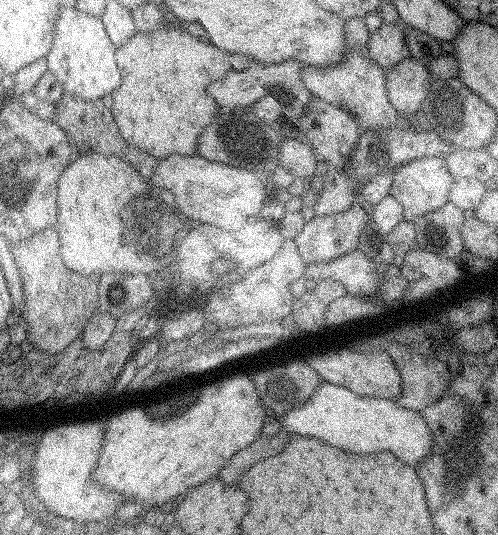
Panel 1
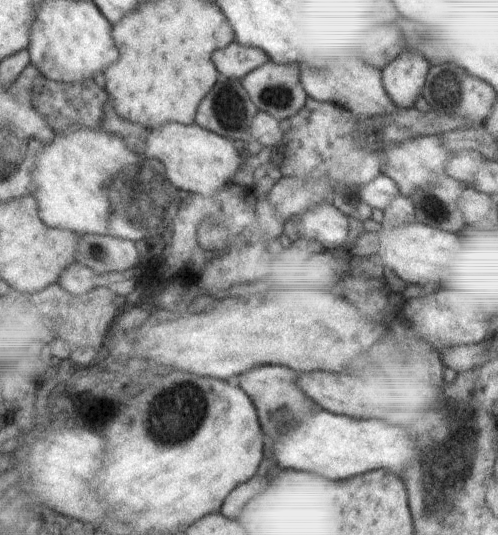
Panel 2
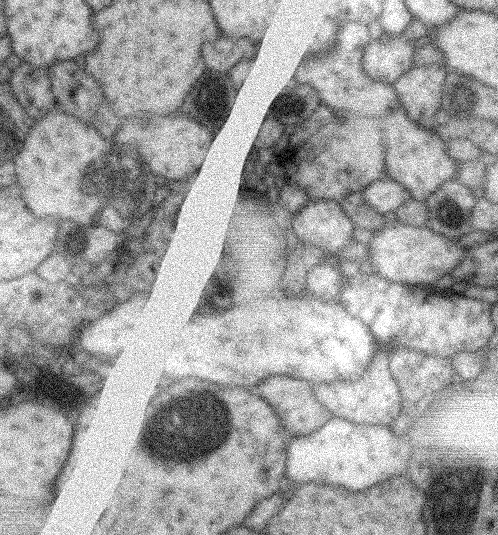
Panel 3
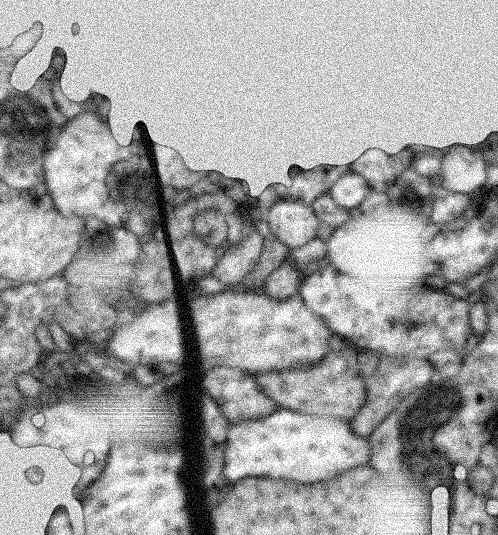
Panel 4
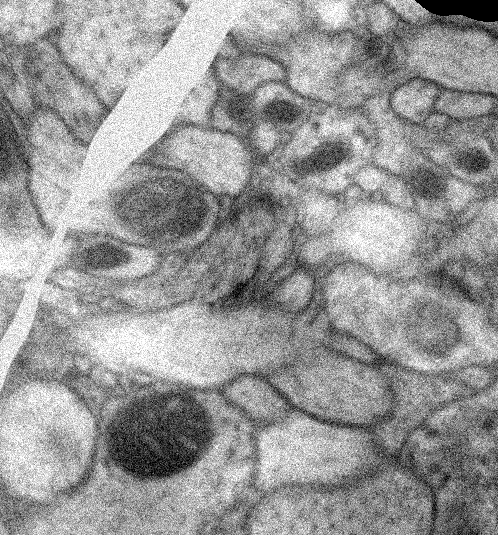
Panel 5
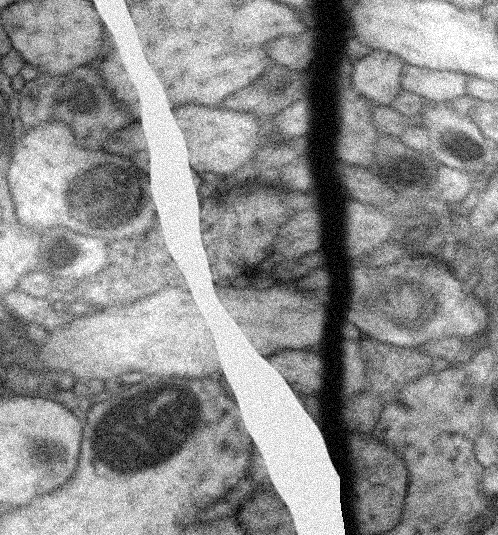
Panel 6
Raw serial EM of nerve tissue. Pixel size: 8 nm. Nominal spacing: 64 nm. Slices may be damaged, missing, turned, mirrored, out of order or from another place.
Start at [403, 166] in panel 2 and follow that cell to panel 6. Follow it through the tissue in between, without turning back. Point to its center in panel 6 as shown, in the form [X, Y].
[351, 143]

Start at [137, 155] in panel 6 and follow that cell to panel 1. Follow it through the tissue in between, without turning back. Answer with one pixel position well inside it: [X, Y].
[216, 194]

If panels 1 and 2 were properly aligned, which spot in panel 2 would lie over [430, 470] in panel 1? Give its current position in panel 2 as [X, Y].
[416, 479]

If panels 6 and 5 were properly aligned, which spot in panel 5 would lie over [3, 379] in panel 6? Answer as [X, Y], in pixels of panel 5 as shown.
[21, 359]

